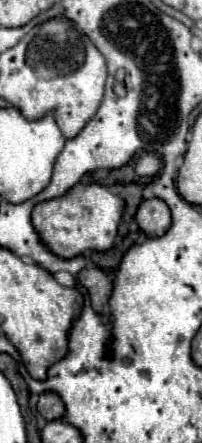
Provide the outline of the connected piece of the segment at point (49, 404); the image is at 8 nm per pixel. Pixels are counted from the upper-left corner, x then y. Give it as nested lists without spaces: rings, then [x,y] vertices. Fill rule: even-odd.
[[[44,392],[40,394],[38,400],[38,412],[46,418],[46,420],[56,420],[64,416],[64,402],[60,400],[58,394],[54,392]]]

